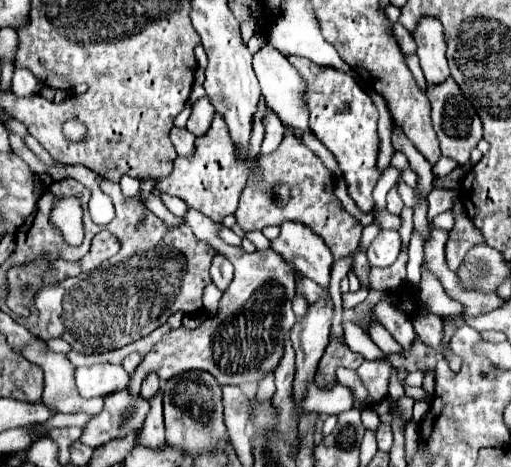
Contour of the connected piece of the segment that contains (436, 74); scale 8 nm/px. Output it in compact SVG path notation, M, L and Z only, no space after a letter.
M421 17L417 29L413 31L413 39L417 43L417 55L421 59L421 69L429 85L437 85L449 77L447 67L447 43L443 35L443 25L435 17Z

